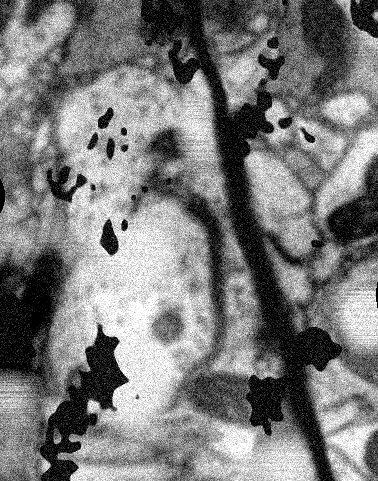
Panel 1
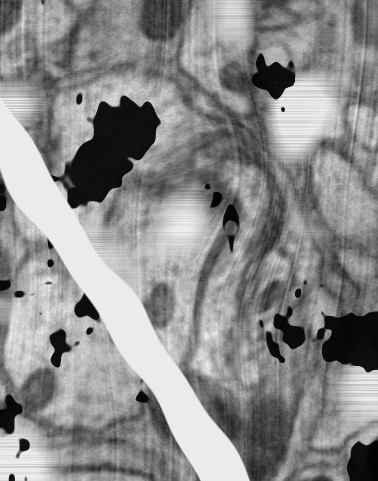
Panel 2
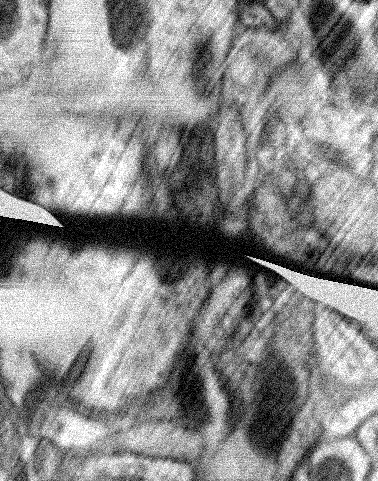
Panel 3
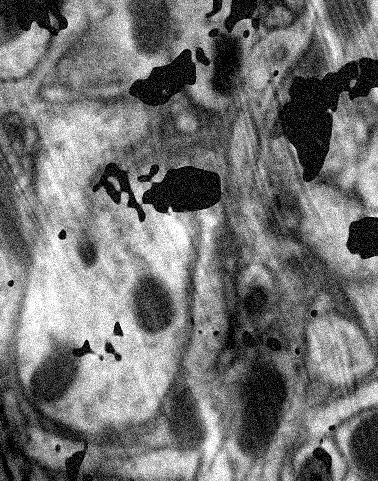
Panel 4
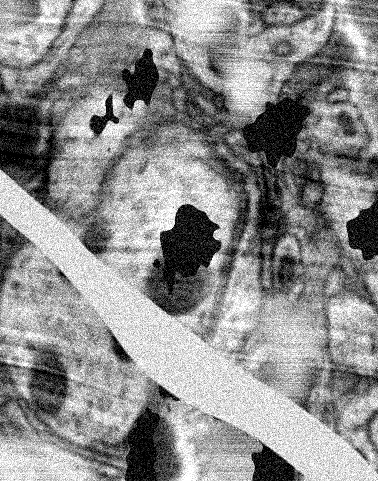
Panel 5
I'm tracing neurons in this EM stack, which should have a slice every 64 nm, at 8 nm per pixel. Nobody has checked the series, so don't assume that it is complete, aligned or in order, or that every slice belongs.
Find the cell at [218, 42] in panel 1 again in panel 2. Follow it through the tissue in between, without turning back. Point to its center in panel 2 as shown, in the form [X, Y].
[274, 18]

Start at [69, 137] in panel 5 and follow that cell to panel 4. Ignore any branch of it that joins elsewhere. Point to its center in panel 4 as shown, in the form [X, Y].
[77, 145]

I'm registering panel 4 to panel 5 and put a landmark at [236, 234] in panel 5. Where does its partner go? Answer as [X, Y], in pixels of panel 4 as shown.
[191, 259]

